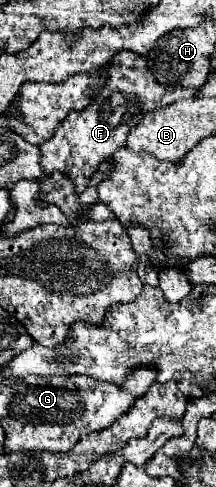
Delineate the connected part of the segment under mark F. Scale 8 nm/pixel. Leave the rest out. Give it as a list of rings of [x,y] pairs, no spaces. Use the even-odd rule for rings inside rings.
[[[122,50],[112,58],[108,82],[102,86],[94,102],[82,112],[70,112],[64,118],[64,122],[56,128],[56,134],[40,146],[42,152],[40,166],[46,176],[52,176],[52,172],[56,170],[62,172],[66,178],[72,180],[76,194],[82,194],[90,182],[90,176],[98,170],[98,166],[106,158],[110,158],[116,150],[126,146],[126,136],[130,128],[136,126],[146,112],[156,110],[160,106],[168,106],[182,98],[192,98],[194,94],[196,94],[194,88],[162,86],[148,70],[144,56],[130,50]]]

